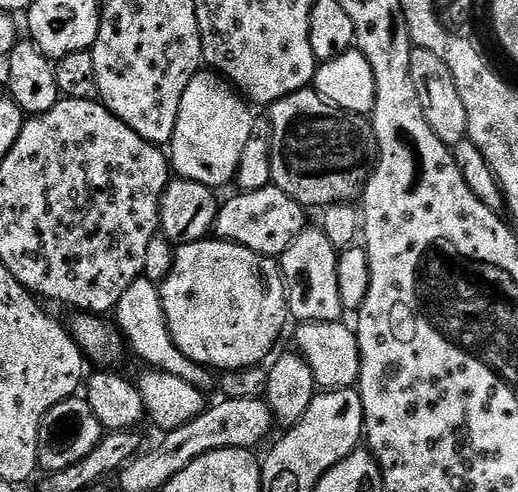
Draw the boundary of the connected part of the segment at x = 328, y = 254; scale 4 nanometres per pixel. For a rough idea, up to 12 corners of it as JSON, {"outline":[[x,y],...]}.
{"outline":[[321,228],[280,256],[291,319],[343,317],[339,251]]}

